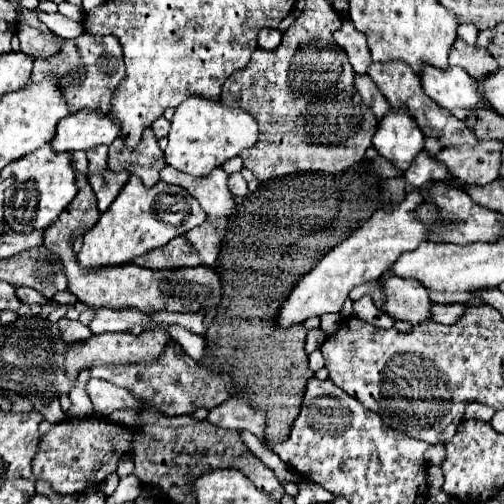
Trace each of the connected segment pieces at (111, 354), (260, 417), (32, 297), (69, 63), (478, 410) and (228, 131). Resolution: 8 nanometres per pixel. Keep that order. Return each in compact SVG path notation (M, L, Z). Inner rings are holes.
M143 330L139 336L133 336L129 332L105 332L99 336L91 336L85 340L83 346L73 346L69 344L69 350L65 354L65 370L71 376L77 376L79 370L91 368L97 364L127 364L127 362L149 362L155 360L163 350L165 344L169 342L169 334L165 330Z
M233 396L225 404L213 408L207 416L207 420L213 426L221 428L233 428L233 430L249 430L255 434L263 444L267 442L267 424L265 424L265 412L255 410L247 398Z
M15 286L15 294L17 298L23 302L23 304L43 304L47 302L47 298L43 298L43 294L39 294L37 290L33 288L27 288L27 286Z
M83 32L79 38L60 40L61 50L59 50L59 54L51 56L51 62L49 62L49 58L35 60L31 80L41 78L47 70L55 70L55 66L59 66L59 74L63 74L63 94L67 98L67 106L71 112L77 112L81 108L95 108L99 112L109 112L115 88L125 74L123 50L121 50L119 38Z
M471 404L471 406L467 406L467 410L465 410L465 418L463 418L463 420L477 418L477 420L485 420L485 422L489 422L493 414L495 414L495 412L489 410L489 408L483 406L483 404Z
M195 94L175 108L167 138L167 164L191 176L207 176L215 166L221 166L225 160L239 156L241 150L253 146L259 138L259 126L255 118L241 106L229 106L221 100L209 100L205 96Z

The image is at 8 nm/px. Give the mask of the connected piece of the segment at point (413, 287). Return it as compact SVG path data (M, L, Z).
M385 274L381 278L383 292L387 296L385 312L395 320L405 320L411 324L429 322L431 320L431 306L427 290L423 290L421 282L395 278L391 274Z

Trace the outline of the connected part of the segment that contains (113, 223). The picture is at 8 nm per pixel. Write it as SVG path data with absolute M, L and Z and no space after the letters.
M131 174L115 202L105 212L101 212L99 222L85 234L83 248L77 254L77 260L87 270L99 266L127 264L133 258L153 248L165 246L175 236L181 236L187 230L203 224L205 216L207 214L199 206L197 198L187 194L187 190L183 190L181 186L171 186L161 180L155 186L147 188L139 182L139 178Z

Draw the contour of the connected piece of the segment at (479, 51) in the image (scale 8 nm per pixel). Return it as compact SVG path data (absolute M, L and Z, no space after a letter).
M457 38L451 48L449 66L461 66L473 78L481 78L483 74L491 74L491 70L499 68L487 50L481 46L471 46L461 38Z

